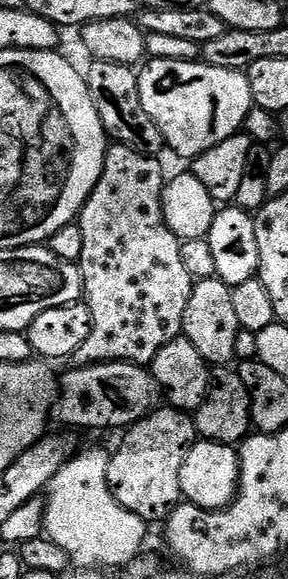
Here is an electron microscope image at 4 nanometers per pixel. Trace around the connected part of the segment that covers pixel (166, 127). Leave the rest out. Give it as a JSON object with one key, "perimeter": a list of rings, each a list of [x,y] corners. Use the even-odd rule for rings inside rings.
{"perimeter":[[[154,58],[148,59],[142,68],[138,73],[141,106],[145,106],[145,114],[149,114],[149,118],[153,118],[153,122],[159,127],[166,147],[172,148],[179,156],[187,156],[186,158],[200,156],[205,150],[225,142],[225,138],[236,135],[242,129],[245,118],[253,107],[249,82],[243,72],[209,66],[199,60]]]}

